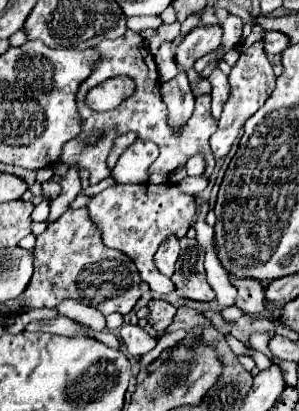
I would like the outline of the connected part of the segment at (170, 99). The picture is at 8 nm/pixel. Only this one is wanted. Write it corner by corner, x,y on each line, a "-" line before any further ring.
180,72
168,82
162,82
160,94
162,94
162,102
168,106
170,124
174,128
180,128
194,110
194,94
190,90
186,72

